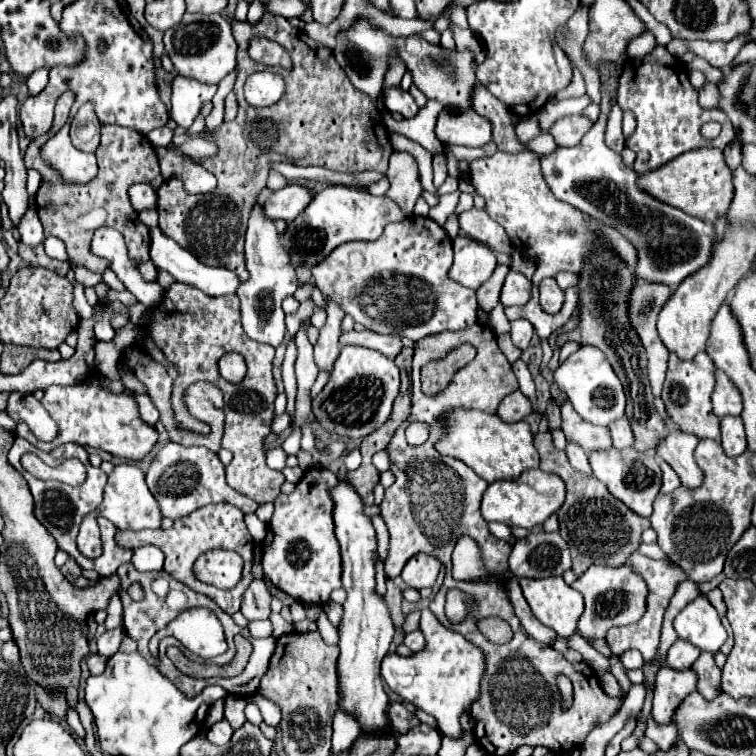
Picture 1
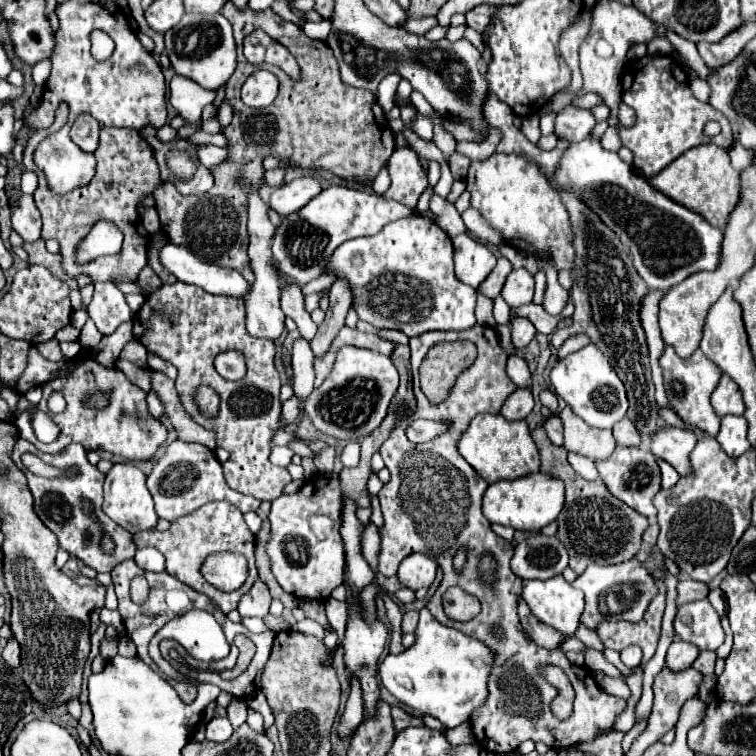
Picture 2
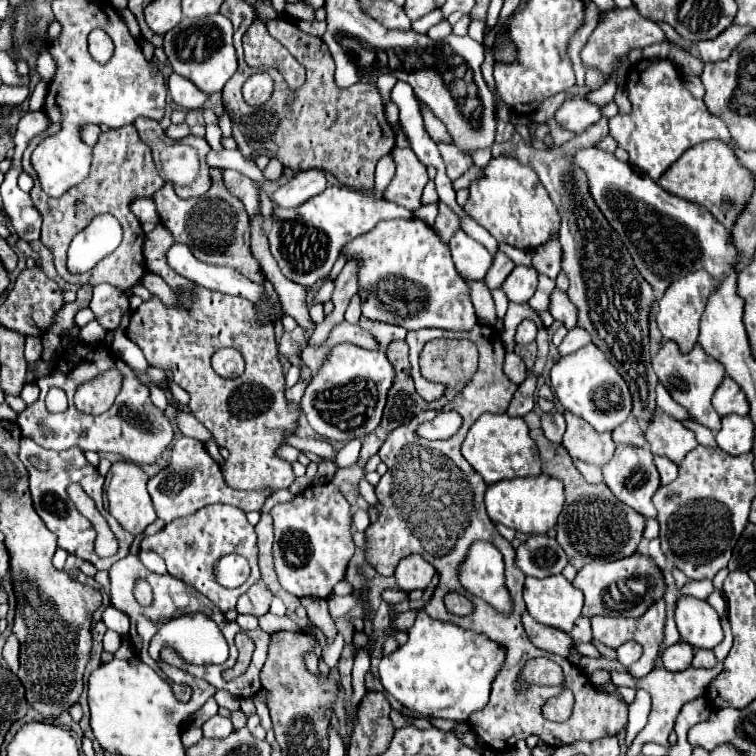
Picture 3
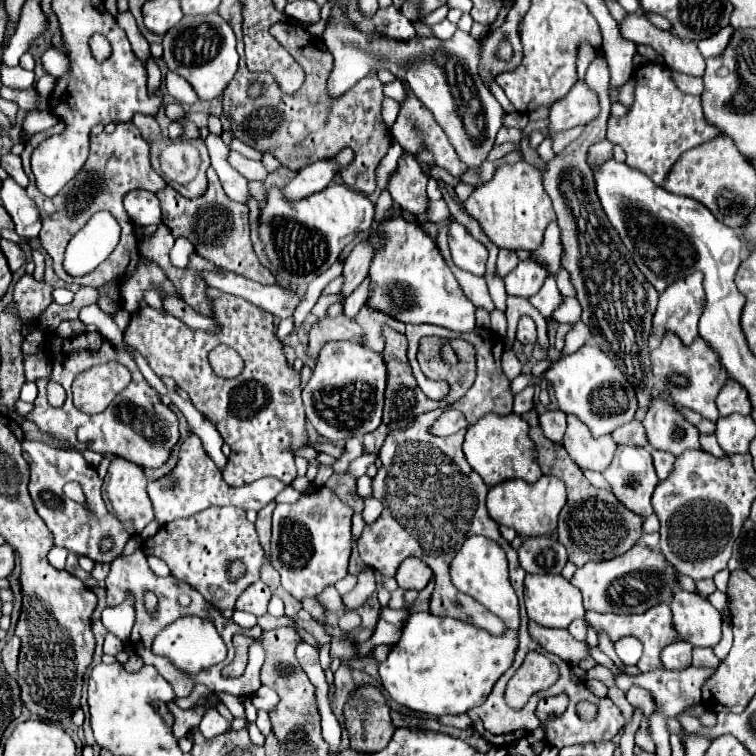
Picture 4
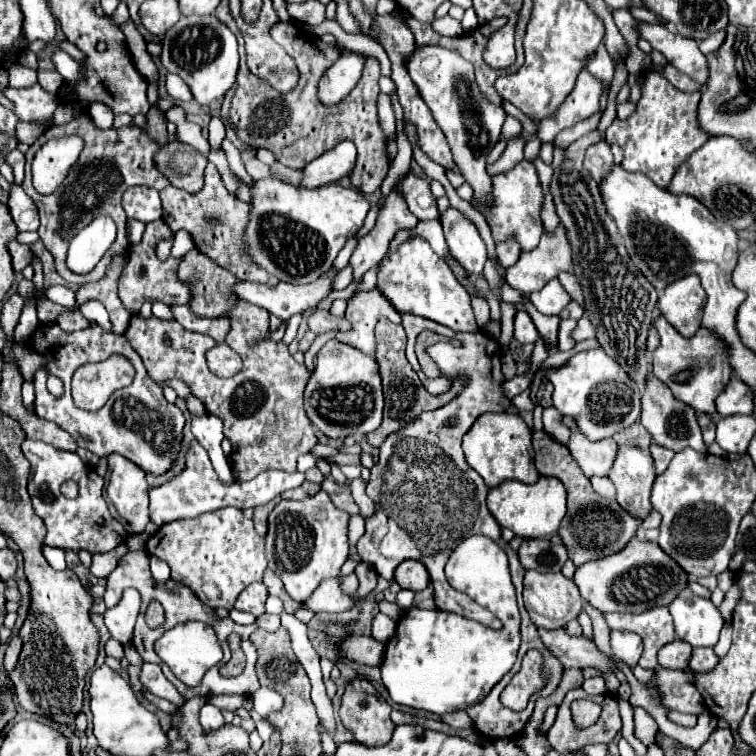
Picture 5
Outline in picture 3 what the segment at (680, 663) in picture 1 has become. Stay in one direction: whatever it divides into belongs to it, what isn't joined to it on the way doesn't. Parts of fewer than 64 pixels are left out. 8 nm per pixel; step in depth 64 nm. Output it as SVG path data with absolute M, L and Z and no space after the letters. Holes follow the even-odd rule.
M676 642L664 650L662 662L666 670L678 672L678 670L686 670L692 664L692 656L694 656L694 648L690 644Z

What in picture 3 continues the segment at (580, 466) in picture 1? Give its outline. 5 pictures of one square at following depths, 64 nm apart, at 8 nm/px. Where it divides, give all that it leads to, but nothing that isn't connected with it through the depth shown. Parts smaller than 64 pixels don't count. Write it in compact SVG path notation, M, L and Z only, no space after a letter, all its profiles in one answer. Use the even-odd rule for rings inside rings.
M574 460L574 464L576 464L576 468L582 472L582 476L584 476L590 484L600 484L600 482L602 482L602 472L600 472L600 468L596 468L596 466L592 466L592 464L582 464L580 460Z

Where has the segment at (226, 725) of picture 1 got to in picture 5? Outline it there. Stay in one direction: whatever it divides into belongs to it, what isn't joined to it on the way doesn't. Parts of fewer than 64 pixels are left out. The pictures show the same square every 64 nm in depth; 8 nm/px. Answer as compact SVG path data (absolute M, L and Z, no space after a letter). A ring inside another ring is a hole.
M206 702L202 706L202 710L200 710L200 724L202 724L204 730L216 730L216 728L220 728L224 724L224 716L216 706Z

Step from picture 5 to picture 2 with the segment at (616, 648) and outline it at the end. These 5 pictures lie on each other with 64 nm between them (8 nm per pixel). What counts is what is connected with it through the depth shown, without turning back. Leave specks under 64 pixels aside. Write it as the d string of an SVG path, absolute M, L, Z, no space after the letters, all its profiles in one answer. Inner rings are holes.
M628 646L628 648L624 648L624 650L620 652L620 658L622 658L622 662L624 662L628 668L634 668L634 666L640 664L642 652L640 652L640 648L636 648L636 646Z

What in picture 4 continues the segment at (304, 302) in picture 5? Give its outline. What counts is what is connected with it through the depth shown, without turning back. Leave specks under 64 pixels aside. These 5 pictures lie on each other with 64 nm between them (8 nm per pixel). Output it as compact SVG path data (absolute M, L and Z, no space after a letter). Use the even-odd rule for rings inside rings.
M202 272L202 276L206 278L208 286L218 288L222 292L240 296L252 304L256 304L262 310L268 310L270 314L274 314L276 318L290 318L292 312L298 308L298 304L302 302L304 294L290 288L290 286L264 286L258 282L252 282L244 276L238 276L234 272Z

